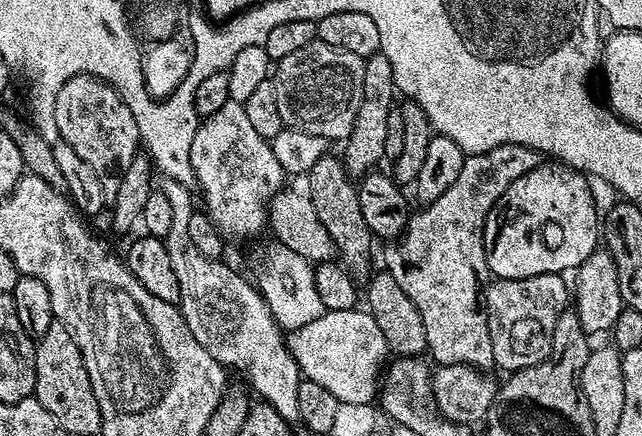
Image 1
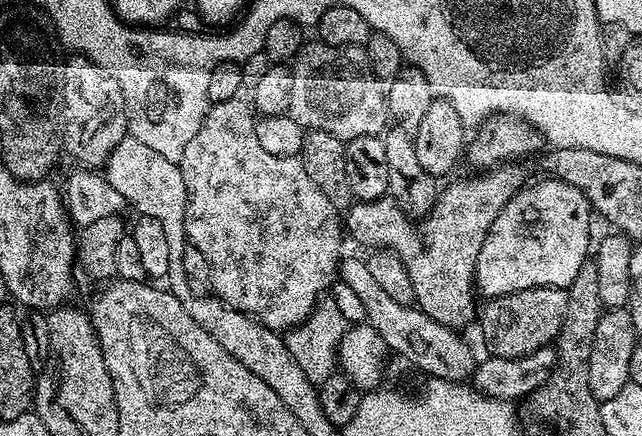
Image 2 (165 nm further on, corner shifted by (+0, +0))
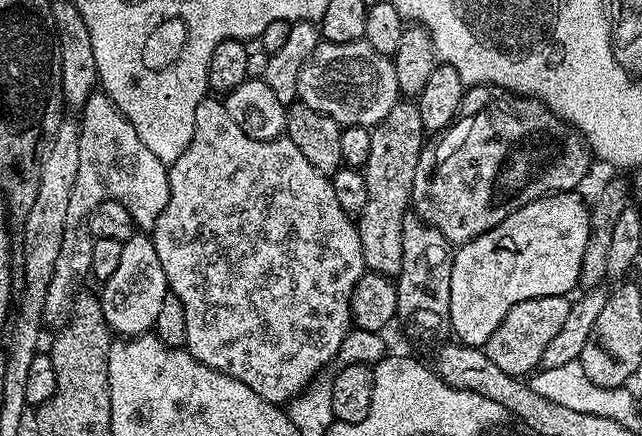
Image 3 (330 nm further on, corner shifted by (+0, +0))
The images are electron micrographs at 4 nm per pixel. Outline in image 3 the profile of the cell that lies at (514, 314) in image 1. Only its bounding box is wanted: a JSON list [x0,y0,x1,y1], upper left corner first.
[484,296,572,378]

